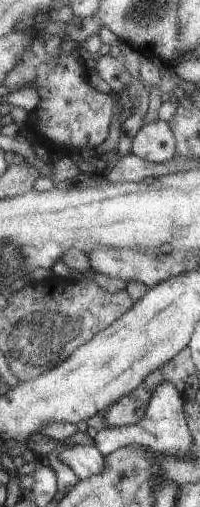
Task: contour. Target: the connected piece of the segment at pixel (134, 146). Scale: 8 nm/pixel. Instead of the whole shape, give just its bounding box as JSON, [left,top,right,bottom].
[129,120,176,163]

